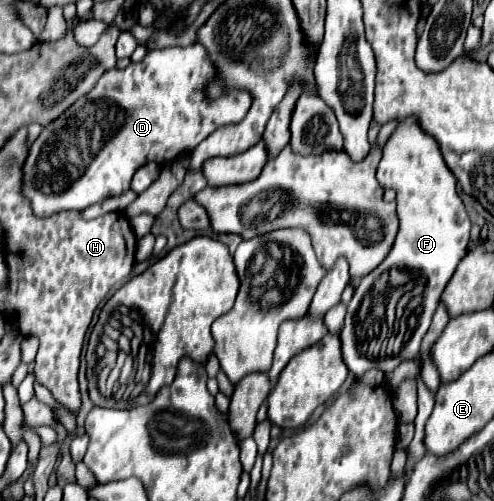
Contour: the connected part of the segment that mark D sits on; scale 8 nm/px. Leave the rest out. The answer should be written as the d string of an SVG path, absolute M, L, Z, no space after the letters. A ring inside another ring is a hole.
M194 43L194 45L188 45L188 47L164 47L164 49L154 49L154 51L148 51L148 55L140 61L140 63L130 63L126 69L112 69L112 71L106 71L100 81L96 83L96 87L80 97L70 109L66 109L54 123L50 123L48 127L42 129L40 137L32 143L30 151L28 151L28 157L24 161L24 167L22 167L22 195L30 201L32 205L32 211L36 217L50 217L54 213L60 213L60 211L66 211L66 209L74 209L74 211L80 211L80 209L86 209L88 205L94 205L94 203L100 203L104 199L110 199L110 197L118 197L122 193L126 193L130 189L130 181L136 173L138 167L142 167L144 163L148 161L154 161L154 163L168 163L168 161L174 161L176 157L192 151L204 137L208 137L214 129L222 127L222 125L228 125L228 123L238 123L240 119L246 117L248 109L250 109L250 103L252 103L252 97L248 91L230 91L226 95L222 95L220 99L214 99L214 101L208 101L202 93L204 89L204 83L212 77L212 63L208 61L208 57L204 55L204 47Z

